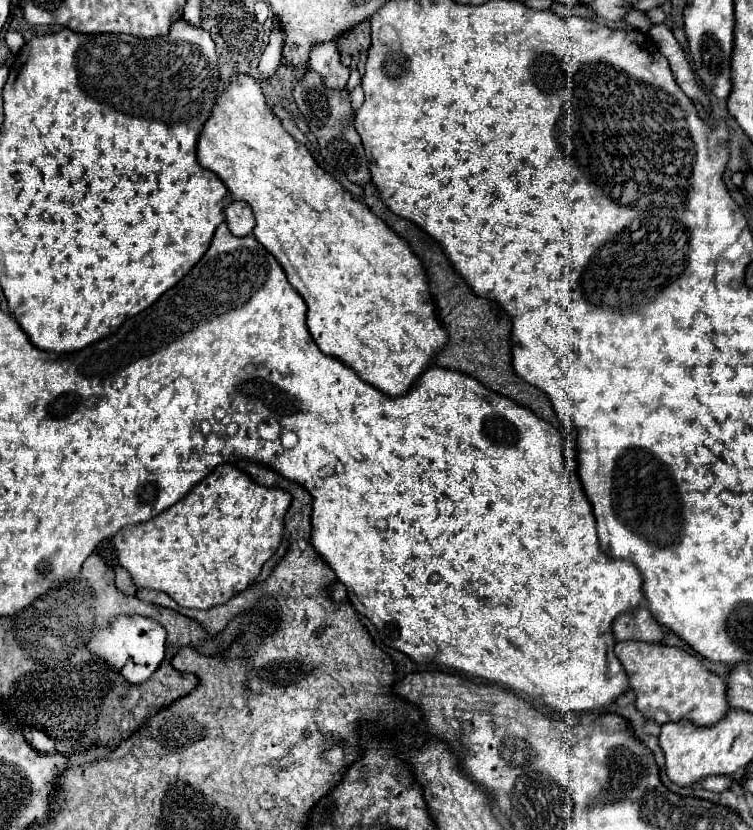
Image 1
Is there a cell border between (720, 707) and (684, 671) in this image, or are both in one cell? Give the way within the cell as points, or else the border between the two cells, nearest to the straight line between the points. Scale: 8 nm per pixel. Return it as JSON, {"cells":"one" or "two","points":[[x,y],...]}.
{"cells":"one","points":[[704,695],[687,667]]}

